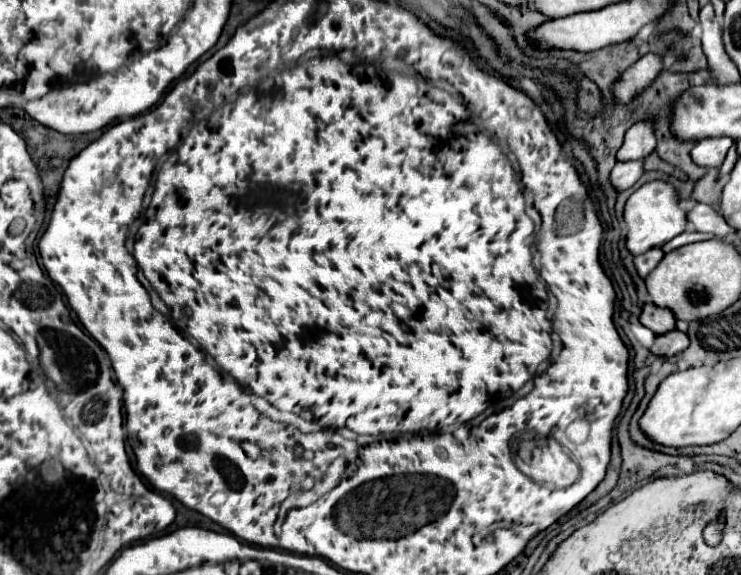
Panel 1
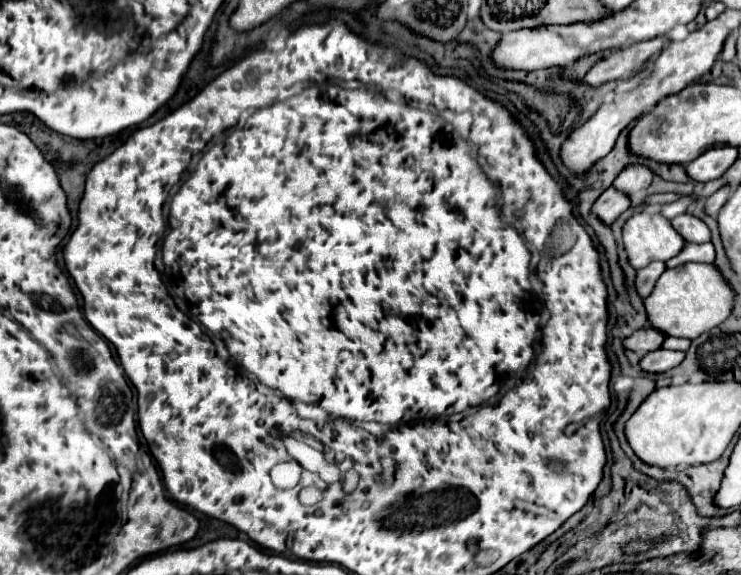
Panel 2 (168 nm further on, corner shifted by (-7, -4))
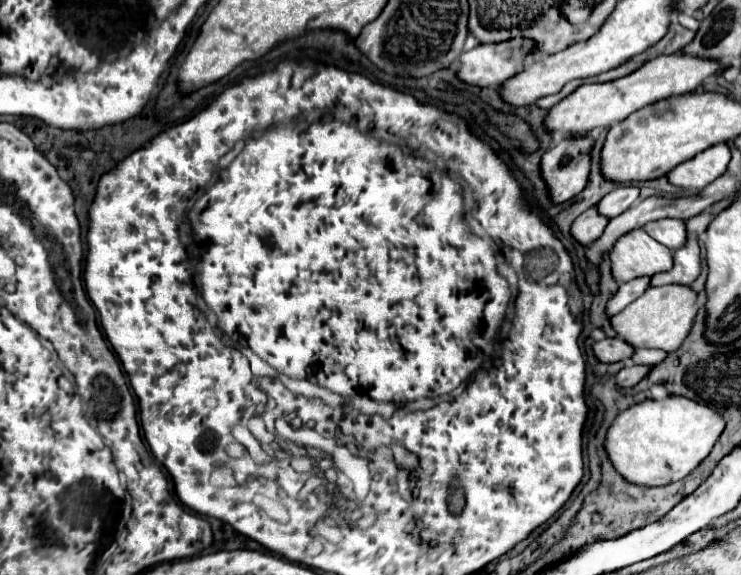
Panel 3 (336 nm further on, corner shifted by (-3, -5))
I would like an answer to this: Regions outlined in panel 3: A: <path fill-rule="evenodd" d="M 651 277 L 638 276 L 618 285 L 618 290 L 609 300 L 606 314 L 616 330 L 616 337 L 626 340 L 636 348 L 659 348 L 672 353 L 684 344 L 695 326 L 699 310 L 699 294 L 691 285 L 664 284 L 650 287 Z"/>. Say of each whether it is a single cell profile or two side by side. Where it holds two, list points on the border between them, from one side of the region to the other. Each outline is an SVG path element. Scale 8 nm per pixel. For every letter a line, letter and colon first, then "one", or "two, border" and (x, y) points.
A: two, border (649, 286), (630, 303), (611, 317)

